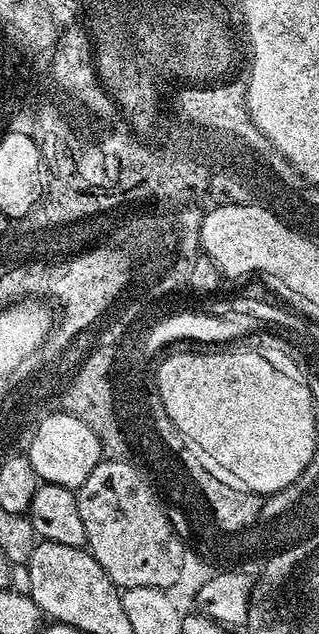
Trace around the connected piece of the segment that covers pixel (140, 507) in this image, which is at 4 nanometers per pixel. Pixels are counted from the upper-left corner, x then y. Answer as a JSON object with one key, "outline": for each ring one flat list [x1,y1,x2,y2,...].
{"outline":[[104,458,85,477,77,494,77,509,81,509,81,521,85,525,86,550,116,587,173,587,180,576,184,555,162,512,155,506,151,492,139,483,129,465]]}

